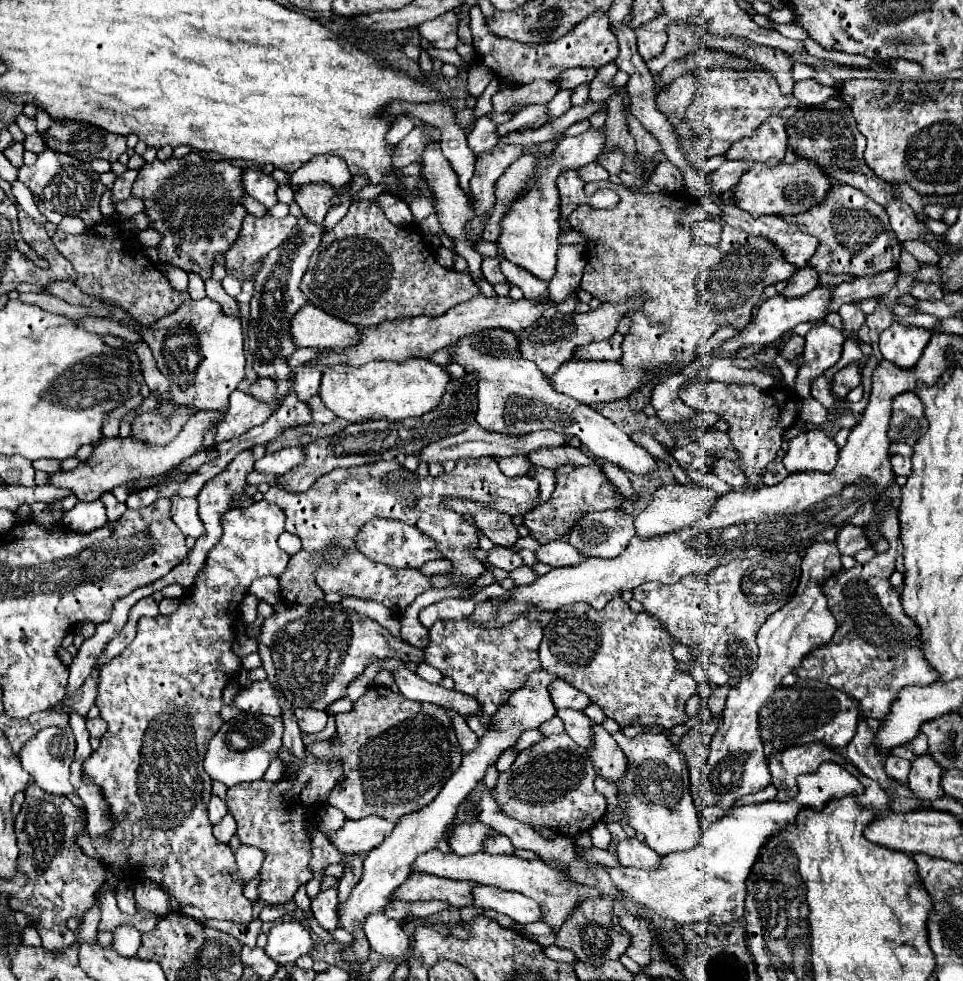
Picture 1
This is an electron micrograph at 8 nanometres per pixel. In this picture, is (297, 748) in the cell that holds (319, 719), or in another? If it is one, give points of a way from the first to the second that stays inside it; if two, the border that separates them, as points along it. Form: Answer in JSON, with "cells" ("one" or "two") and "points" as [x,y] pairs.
{"cells":"two","points":[[294,709],[294,715],[297,719],[297,724],[299,725],[299,728],[302,732]]}

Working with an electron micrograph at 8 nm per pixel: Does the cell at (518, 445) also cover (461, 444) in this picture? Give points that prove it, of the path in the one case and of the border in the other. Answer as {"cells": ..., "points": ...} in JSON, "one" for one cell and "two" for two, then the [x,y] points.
{"cells":"one","points":[[489,448]]}

